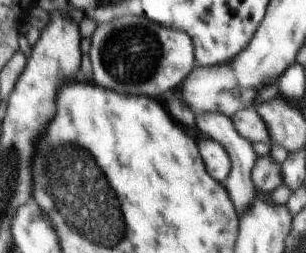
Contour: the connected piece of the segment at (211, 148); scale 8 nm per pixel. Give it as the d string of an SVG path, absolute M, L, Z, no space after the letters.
M211 138L201 139L198 148L207 173L215 181L224 184L232 166L227 150L217 140Z

